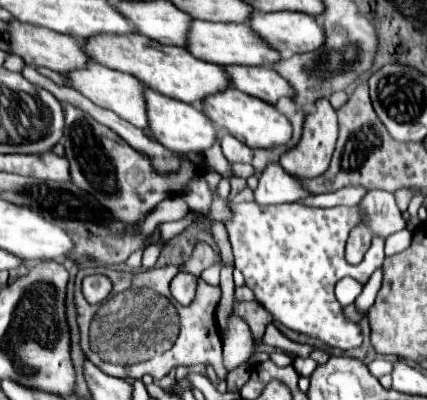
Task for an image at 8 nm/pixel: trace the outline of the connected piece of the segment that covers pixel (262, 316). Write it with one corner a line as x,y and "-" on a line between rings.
239,302
233,306
233,312
249,324
253,338
261,338
265,332
265,326
273,320
271,314
259,302

